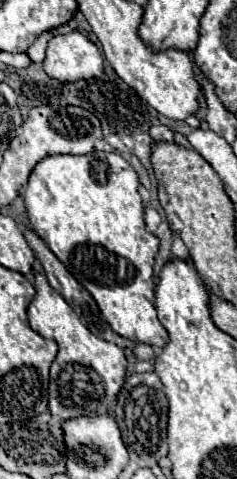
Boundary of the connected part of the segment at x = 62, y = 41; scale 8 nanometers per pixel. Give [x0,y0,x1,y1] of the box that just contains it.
[44,30,104,82]

